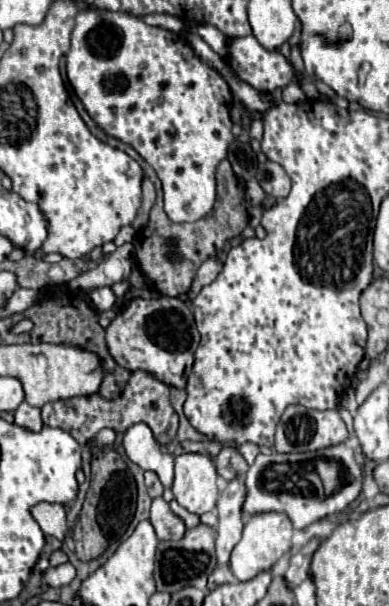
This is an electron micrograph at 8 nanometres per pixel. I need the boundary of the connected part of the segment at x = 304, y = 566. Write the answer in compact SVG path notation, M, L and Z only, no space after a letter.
M312 538L304 548L300 548L292 558L290 564L284 572L284 578L288 578L288 586L296 588L308 574L310 574L310 562L312 562L312 554L316 552L316 548L320 546L318 538Z

